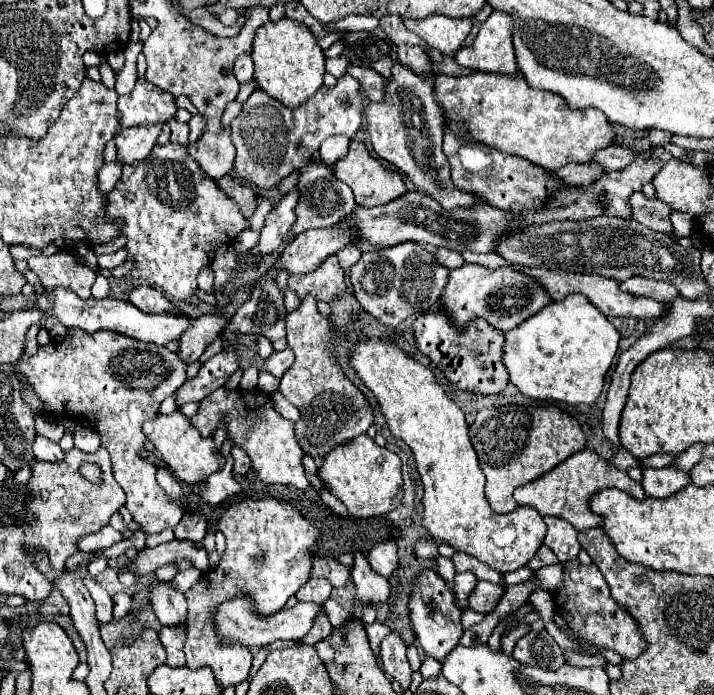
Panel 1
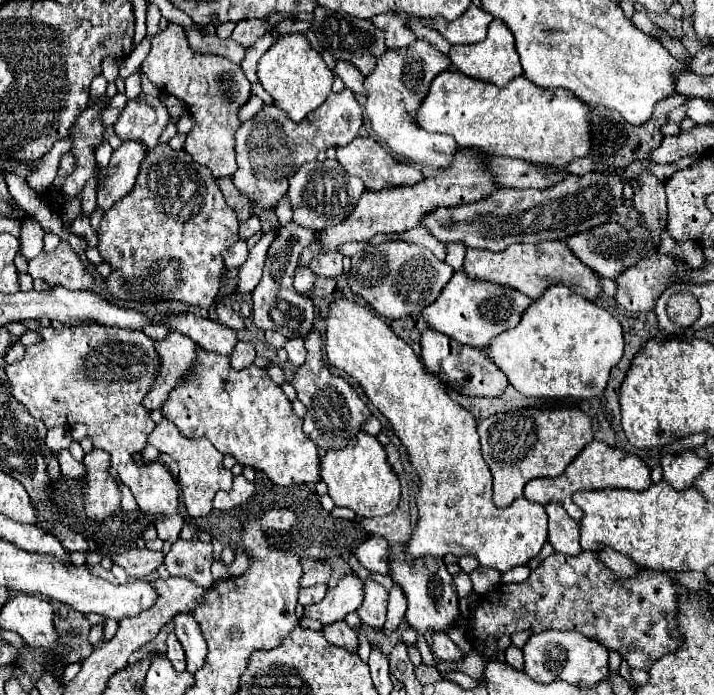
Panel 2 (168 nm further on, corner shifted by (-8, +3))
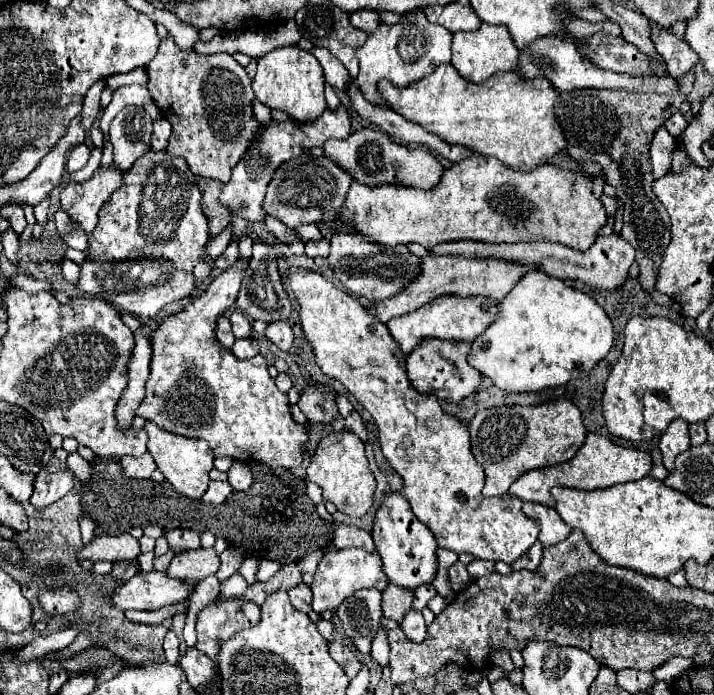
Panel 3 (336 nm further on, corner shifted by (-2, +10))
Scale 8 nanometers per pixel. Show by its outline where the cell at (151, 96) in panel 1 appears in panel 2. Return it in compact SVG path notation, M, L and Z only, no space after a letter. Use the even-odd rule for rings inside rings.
M140 93L136 99L128 101L118 123L114 125L114 133L122 141L140 141L146 149L152 149L158 145L158 137L168 123L170 115L164 103L156 97Z

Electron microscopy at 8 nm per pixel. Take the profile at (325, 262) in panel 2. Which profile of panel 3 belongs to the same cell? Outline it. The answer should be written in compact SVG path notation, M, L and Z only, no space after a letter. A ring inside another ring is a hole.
M326 238L306 242L306 256L322 256L322 258L326 258L328 254L330 254L330 242Z

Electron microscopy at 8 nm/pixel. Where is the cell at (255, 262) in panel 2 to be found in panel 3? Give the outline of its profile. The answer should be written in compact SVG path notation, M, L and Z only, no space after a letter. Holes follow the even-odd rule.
M238 258L234 266L220 272L202 296L194 298L184 310L160 324L152 334L152 364L150 378L146 382L146 398L136 410L136 416L156 422L166 432L176 432L188 438L202 438L214 450L214 456L230 456L240 462L262 462L270 468L298 468L304 462L302 448L308 446L308 428L294 422L290 416L288 394L280 392L268 374L268 362L262 354L250 360L236 360L230 350L226 350L216 340L216 318L236 304L236 294L240 292L240 278L248 260Z

